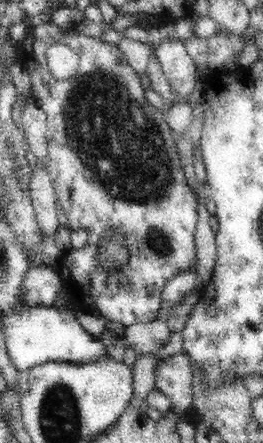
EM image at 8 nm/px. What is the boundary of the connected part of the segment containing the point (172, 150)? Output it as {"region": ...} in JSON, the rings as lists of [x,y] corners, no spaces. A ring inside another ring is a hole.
{"region":[[[47,22],[46,24],[40,24],[31,28],[28,35],[23,38],[23,50],[24,60],[21,61],[22,65],[27,68],[32,82],[31,92],[32,99],[39,103],[41,110],[45,112],[47,118],[47,132],[45,138],[47,139],[47,156],[48,156],[48,174],[50,175],[50,181],[55,187],[55,192],[61,206],[63,206],[64,213],[66,214],[66,226],[72,231],[77,229],[85,229],[88,232],[87,246],[82,249],[71,249],[65,252],[65,260],[58,262],[57,271],[60,273],[62,280],[63,293],[68,297],[71,304],[75,307],[75,311],[92,312],[99,311],[99,313],[111,322],[121,323],[125,327],[132,326],[136,323],[149,323],[158,319],[161,297],[163,287],[168,280],[171,280],[174,276],[177,276],[183,270],[195,270],[196,266],[196,242],[195,233],[197,228],[197,198],[191,191],[191,188],[187,185],[185,179],[185,172],[183,172],[183,166],[181,166],[181,158],[177,153],[177,137],[164,120],[164,116],[160,110],[153,107],[151,103],[145,98],[145,89],[142,87],[141,75],[127,62],[127,59],[123,56],[120,48],[113,44],[107,44],[95,38],[85,36],[83,34],[77,34],[77,32],[65,32],[66,28],[61,28],[53,24],[53,22]],[[57,43],[65,43],[69,45],[80,58],[78,71],[73,78],[69,80],[57,80],[52,72],[49,70],[46,50]],[[109,228],[116,228],[122,236],[124,236],[126,247],[128,248],[130,257],[127,264],[123,266],[122,271],[115,273],[114,275],[107,275],[103,269],[97,269],[95,265],[95,256],[98,256],[99,238],[109,231]]]}

